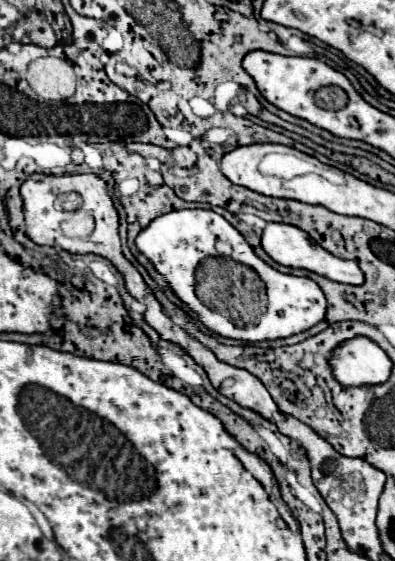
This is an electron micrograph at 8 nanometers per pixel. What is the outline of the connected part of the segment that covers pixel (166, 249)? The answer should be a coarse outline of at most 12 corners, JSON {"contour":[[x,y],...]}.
{"contour":[[210,209],[136,247],[216,335],[252,343],[326,315],[312,279],[266,265]]}

